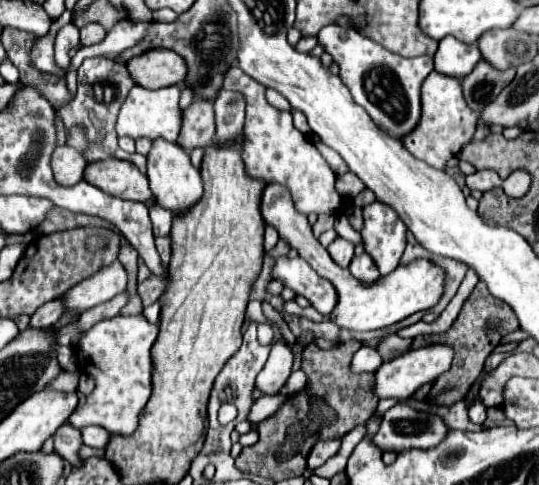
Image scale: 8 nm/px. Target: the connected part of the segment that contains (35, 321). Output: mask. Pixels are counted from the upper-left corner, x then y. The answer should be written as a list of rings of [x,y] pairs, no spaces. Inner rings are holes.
[[[54,300],[48,302],[48,306],[42,306],[42,310],[36,310],[30,318],[30,328],[48,328],[58,322],[62,316],[62,302]]]

